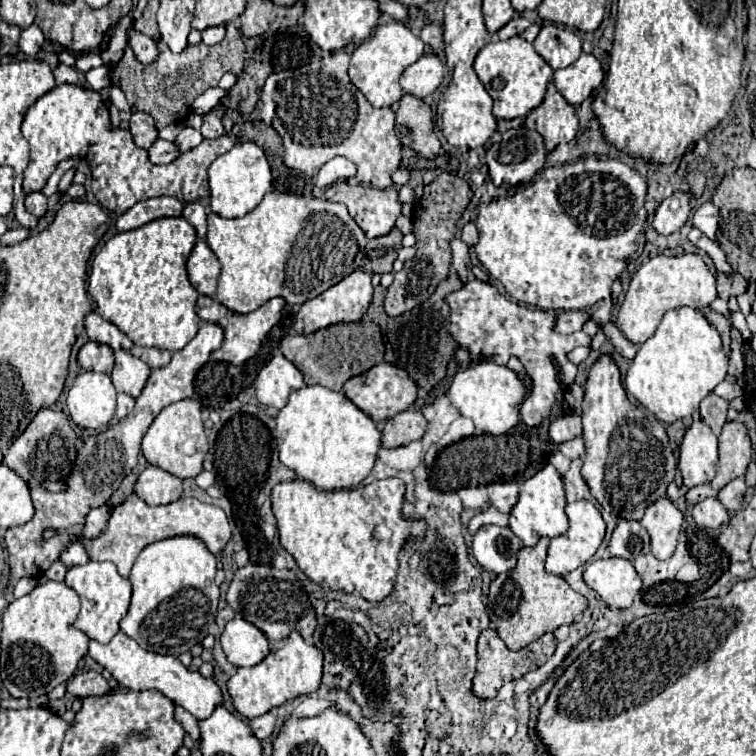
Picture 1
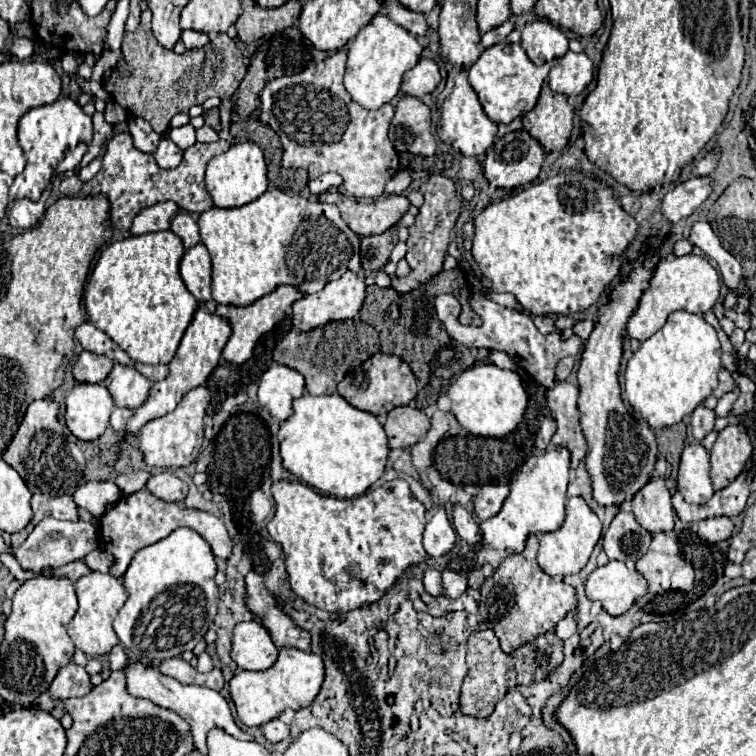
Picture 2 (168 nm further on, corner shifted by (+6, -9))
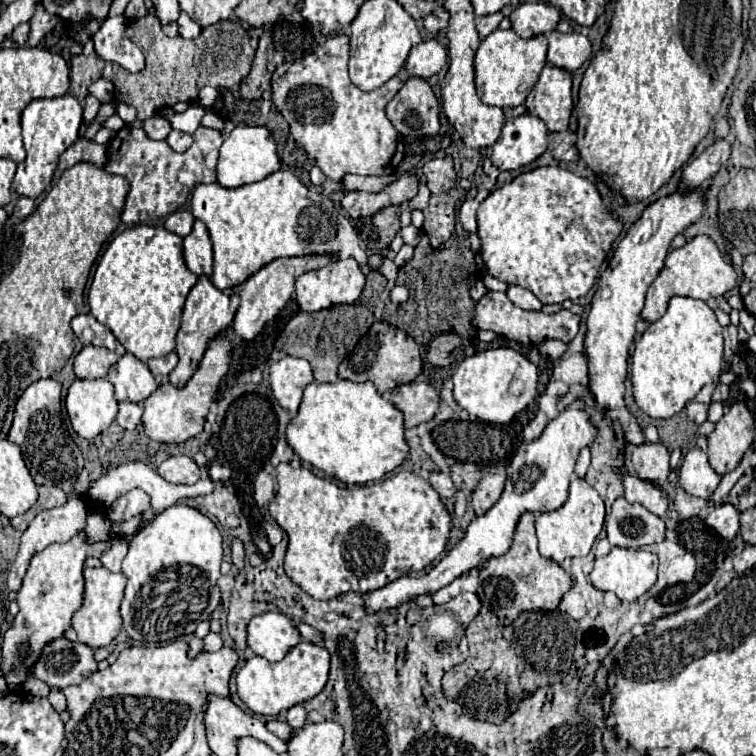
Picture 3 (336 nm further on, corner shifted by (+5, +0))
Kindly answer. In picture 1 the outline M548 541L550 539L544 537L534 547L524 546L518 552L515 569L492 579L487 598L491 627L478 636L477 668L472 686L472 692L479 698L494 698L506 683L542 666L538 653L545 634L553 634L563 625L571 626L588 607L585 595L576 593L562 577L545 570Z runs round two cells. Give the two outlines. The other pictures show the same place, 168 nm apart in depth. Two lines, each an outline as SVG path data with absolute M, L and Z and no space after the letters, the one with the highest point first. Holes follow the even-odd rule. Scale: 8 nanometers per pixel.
M544 537L534 547L520 549L515 569L493 577L489 587L487 612L492 617L491 627L513 652L544 639L545 634L553 634L558 627L571 626L588 607L585 595L576 593L562 577L545 570L548 541L550 539Z
M490 627L480 633L477 641L477 668L473 677L472 692L482 699L491 699L500 692L501 688L509 681L522 678L526 673L532 672L534 667L542 666L543 661L538 661L538 653L542 649L542 639L539 639L521 651L510 651L504 641L500 639L495 628Z

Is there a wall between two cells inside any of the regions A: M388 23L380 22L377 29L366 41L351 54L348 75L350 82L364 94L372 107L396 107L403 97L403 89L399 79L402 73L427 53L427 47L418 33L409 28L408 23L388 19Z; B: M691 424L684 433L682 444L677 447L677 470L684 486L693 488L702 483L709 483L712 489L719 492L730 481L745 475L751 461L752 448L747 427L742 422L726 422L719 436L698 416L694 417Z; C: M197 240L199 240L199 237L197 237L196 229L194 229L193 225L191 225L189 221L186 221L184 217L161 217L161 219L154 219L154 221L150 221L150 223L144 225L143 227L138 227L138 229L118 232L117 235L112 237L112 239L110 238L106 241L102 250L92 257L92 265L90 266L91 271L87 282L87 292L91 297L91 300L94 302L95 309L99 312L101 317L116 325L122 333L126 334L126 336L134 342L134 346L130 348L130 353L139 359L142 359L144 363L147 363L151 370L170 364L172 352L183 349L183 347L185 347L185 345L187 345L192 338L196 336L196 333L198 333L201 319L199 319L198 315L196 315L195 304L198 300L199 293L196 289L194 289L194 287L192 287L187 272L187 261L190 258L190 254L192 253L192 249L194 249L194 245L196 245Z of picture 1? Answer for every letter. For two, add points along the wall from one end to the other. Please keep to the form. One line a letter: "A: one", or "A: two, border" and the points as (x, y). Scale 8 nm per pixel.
A: one
B: two, border (719, 436), (718, 458), (714, 476), (710, 483)
C: two, border (134, 344), (163, 348), (171, 352)

